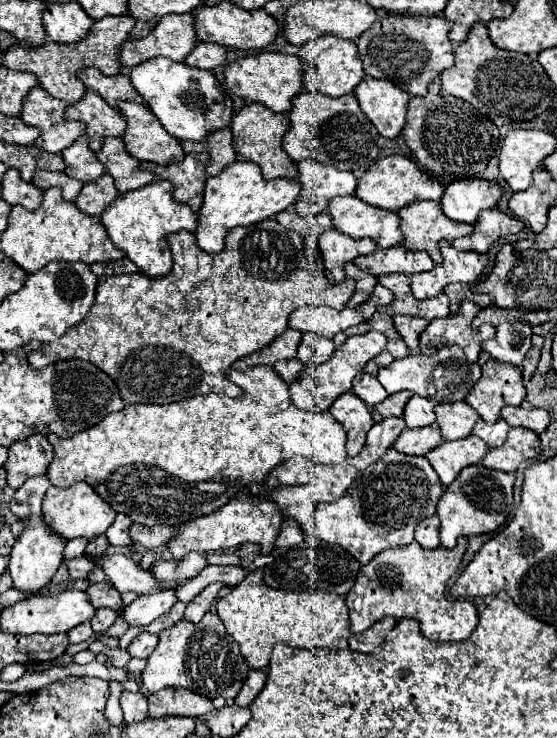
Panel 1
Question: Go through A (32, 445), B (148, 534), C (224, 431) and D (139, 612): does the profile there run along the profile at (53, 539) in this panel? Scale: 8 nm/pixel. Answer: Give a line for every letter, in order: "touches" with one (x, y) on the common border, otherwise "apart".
A: touches (30, 477)
B: apart
C: touches (49, 479)
D: apart

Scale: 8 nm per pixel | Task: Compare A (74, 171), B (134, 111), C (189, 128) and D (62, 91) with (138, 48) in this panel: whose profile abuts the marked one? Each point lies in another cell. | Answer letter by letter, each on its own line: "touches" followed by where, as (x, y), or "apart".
A: apart
B: apart
C: touches (155, 57)
D: touches (118, 54)

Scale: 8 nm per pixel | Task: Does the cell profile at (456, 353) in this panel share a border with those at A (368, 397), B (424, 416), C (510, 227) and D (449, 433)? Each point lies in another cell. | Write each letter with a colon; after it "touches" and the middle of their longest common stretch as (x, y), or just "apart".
A: touches (382, 385)
B: touches (425, 398)
C: apart
D: touches (449, 402)

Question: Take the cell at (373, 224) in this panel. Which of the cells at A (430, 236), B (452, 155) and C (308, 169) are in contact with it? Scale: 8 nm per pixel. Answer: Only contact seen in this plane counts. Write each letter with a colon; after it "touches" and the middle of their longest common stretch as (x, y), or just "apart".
A: touches (400, 228)
B: apart
C: touches (337, 196)

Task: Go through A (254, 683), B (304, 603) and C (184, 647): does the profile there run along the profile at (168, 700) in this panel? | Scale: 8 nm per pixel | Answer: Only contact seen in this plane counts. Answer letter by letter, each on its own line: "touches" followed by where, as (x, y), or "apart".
A: apart
B: apart
C: touches (180, 687)

